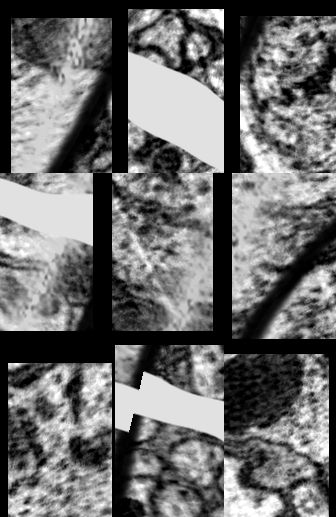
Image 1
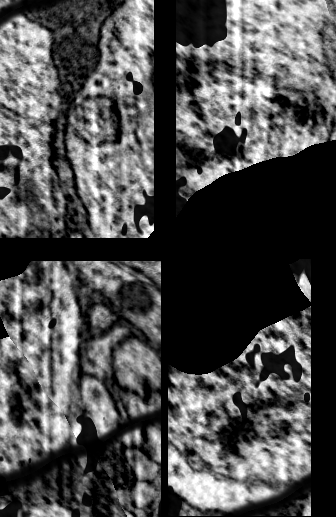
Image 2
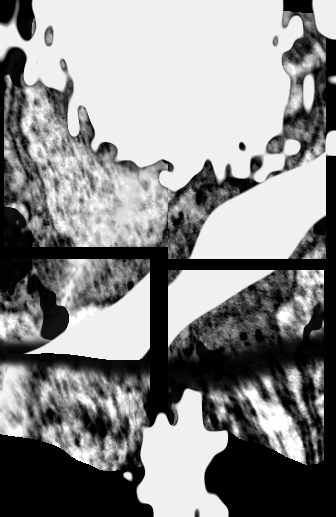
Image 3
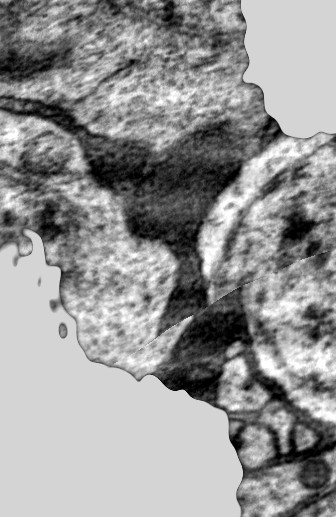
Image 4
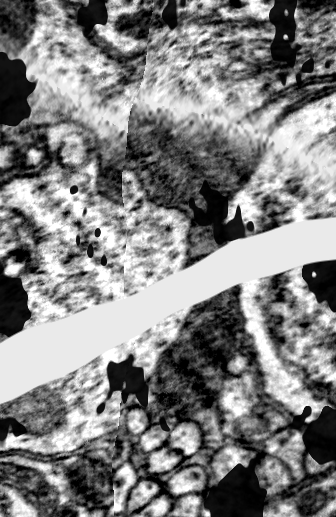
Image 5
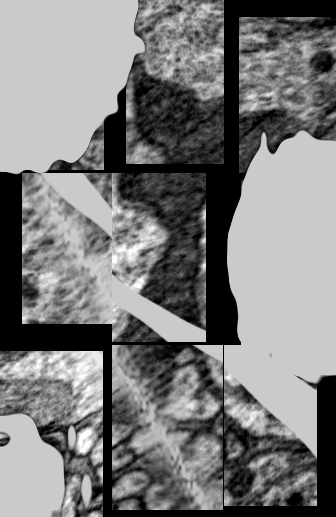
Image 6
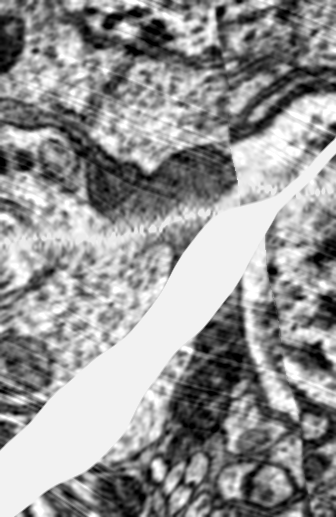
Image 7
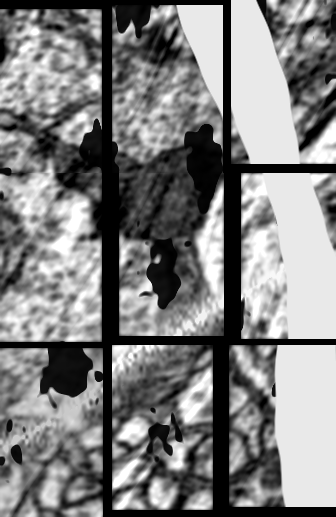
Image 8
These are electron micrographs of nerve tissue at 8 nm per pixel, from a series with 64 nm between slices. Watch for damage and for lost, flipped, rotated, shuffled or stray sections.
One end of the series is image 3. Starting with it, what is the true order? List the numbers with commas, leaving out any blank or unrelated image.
3, 1, 5, 7, 8, 2, 4, 6

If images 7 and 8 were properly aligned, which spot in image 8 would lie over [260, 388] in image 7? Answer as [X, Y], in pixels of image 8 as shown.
[234, 354]

